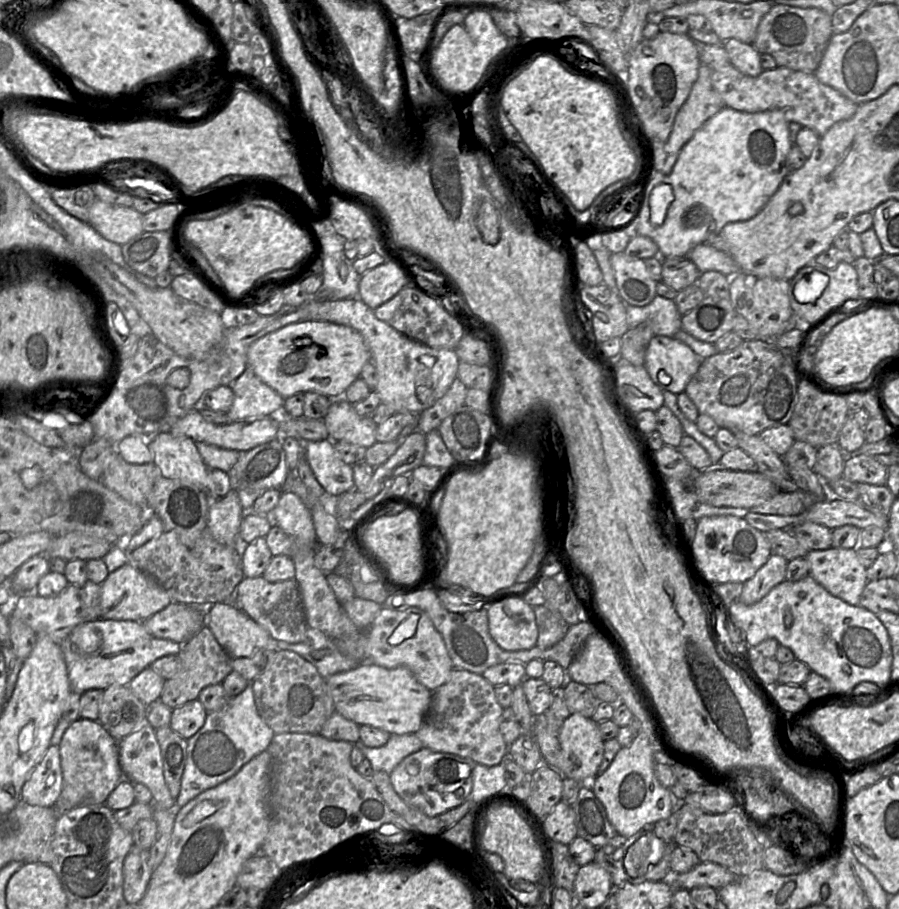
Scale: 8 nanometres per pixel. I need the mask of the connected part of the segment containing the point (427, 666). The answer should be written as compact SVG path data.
M382 607L366 631L366 657L369 662L387 669L408 668L430 691L445 684L453 669L441 634L429 616L417 607L404 610Z

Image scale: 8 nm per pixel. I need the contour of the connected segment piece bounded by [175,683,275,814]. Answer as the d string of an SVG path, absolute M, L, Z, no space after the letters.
M252 683L221 710L207 714L203 727L187 740L187 761L176 800L176 814L190 800L233 777L246 763L265 751L275 733L259 715Z

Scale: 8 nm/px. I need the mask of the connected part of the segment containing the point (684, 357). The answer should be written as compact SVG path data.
M655 335L646 349L643 366L653 382L663 391L678 395L685 391L702 360L680 340Z

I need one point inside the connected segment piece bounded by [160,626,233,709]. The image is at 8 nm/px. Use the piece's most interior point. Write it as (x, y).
(204, 662)

